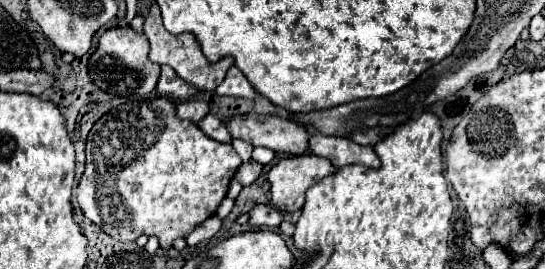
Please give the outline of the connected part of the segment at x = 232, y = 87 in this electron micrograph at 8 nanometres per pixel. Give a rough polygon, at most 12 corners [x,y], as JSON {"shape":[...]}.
{"shape":[[235,65],[215,89],[217,95],[255,97],[255,89]]}

